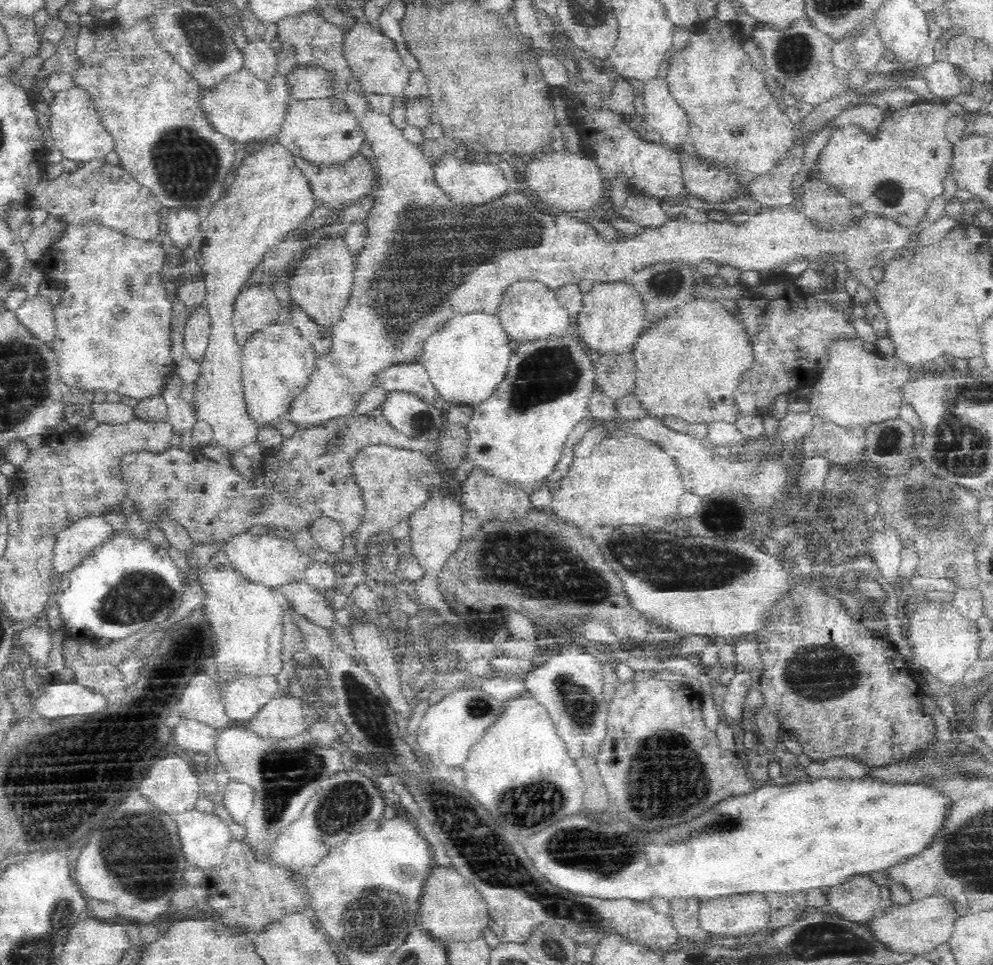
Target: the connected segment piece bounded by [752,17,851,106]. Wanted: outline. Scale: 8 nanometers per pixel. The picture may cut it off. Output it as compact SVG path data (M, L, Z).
M803 17L786 30L776 30L771 26L760 25L752 34L755 42L764 50L764 71L781 80L798 101L818 104L831 96L844 92L850 82L850 71L838 68L832 60L831 50L836 40L818 30L810 18Z

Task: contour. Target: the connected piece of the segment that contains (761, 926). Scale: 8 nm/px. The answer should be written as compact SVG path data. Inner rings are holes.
M764 891L738 892L738 894L728 894L728 896L702 898L702 902L700 902L700 924L704 928L708 928L709 932L716 932L716 935L752 934L754 930L766 930L770 927L771 911L771 905L768 903L767 894Z

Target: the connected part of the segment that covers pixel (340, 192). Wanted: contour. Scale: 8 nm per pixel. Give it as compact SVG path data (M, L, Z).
M359 150L341 163L334 163L334 161L316 163L312 159L300 157L295 157L295 159L296 165L304 171L310 183L314 185L314 193L318 197L317 204L330 205L330 207L337 207L342 203L350 204L366 195L371 196L378 183L376 168L372 167L368 161L369 158L362 156Z

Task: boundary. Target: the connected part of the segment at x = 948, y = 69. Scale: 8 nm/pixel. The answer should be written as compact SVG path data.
M934 61L923 73L933 94L941 97L960 96L963 90L959 67L950 61Z

